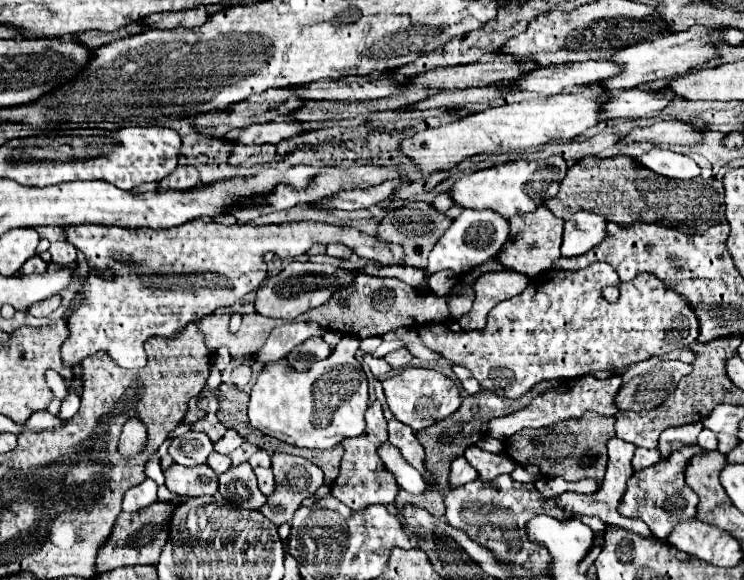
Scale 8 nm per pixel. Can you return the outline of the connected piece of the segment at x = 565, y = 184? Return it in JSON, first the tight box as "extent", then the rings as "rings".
{"extent":[545,157,725,231],"rings":[[[583,157],[567,171],[561,181],[559,195],[555,199],[547,199],[545,207],[565,221],[577,211],[591,211],[625,227],[633,225],[633,221],[643,221],[665,223],[665,227],[677,227],[677,231],[705,231],[705,227],[725,221],[721,181],[713,177],[709,181],[701,177],[691,181],[661,179],[659,175],[637,167],[629,157]]]}

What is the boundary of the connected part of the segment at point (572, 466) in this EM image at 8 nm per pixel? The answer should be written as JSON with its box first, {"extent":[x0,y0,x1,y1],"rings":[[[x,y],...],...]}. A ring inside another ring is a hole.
{"extent":[505,411,615,481],"rings":[[[587,411],[583,417],[567,419],[565,423],[557,423],[551,429],[525,428],[505,443],[505,451],[519,465],[537,465],[543,477],[563,477],[567,481],[579,481],[585,477],[601,477],[603,471],[597,465],[607,463],[607,441],[615,435],[613,425],[615,425],[615,417],[603,417],[603,415],[597,415],[595,411]],[[587,455],[599,455],[599,457],[593,463],[593,467],[579,467],[579,459]]]}

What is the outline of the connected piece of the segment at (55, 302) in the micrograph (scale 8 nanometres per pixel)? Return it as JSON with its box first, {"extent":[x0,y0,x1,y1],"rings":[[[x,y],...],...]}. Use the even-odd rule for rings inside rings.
{"extent":[27,295,61,317],"rings":[[[55,295],[55,297],[45,299],[45,301],[41,301],[41,303],[33,303],[33,305],[27,309],[27,313],[33,315],[33,317],[49,317],[59,305],[61,305],[61,297]]]}

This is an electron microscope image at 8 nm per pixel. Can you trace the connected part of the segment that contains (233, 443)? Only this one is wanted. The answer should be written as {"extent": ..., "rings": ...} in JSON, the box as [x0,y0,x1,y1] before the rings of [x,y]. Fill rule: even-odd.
{"extent":[215,431,243,455],"rings":[[[227,431],[227,433],[215,443],[215,451],[217,451],[217,453],[225,453],[225,455],[229,455],[229,453],[235,451],[241,443],[243,443],[243,439],[237,437],[235,431]]]}

